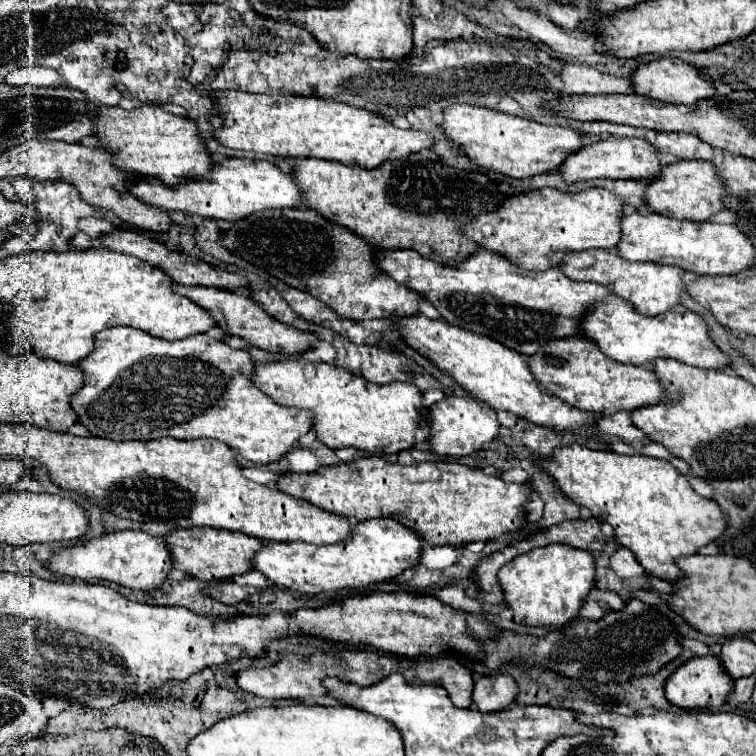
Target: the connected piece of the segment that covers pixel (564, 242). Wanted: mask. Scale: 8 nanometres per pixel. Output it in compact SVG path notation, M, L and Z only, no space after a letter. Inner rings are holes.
M539 189L507 199L495 213L481 215L465 225L463 233L477 241L483 249L505 255L509 261L521 267L545 271L559 267L571 251L615 251L621 239L623 205L623 199L607 189L587 189L579 193ZM485 227L491 227L491 235L485 235Z

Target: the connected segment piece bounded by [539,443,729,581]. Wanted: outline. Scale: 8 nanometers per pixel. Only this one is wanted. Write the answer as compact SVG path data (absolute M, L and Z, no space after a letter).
M573 443L569 447L557 447L553 455L549 459L539 461L539 465L555 479L555 483L569 499L587 507L599 521L611 523L621 545L635 553L637 561L649 575L659 579L677 581L679 575L683 575L683 571L679 571L679 567L675 565L677 559L685 555L695 555L701 547L719 539L729 525L729 519L723 513L723 509L713 499L697 495L691 489L687 477L663 459L653 459L639 453L619 455L613 451L595 451L579 443Z

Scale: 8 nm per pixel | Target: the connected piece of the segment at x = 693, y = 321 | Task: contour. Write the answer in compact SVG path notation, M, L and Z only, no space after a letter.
M609 295L609 299L603 299L599 307L593 307L593 311L587 313L581 325L585 337L595 341L607 357L621 363L649 367L649 363L661 357L671 357L703 369L725 369L731 363L731 357L713 341L707 321L693 311L669 311L657 317L645 317L631 305L631 301Z

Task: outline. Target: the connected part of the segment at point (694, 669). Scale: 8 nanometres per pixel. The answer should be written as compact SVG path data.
M693 657L687 663L683 663L665 685L665 697L681 707L681 709L717 709L727 701L727 695L733 687L733 679L727 675L725 667L717 657Z

